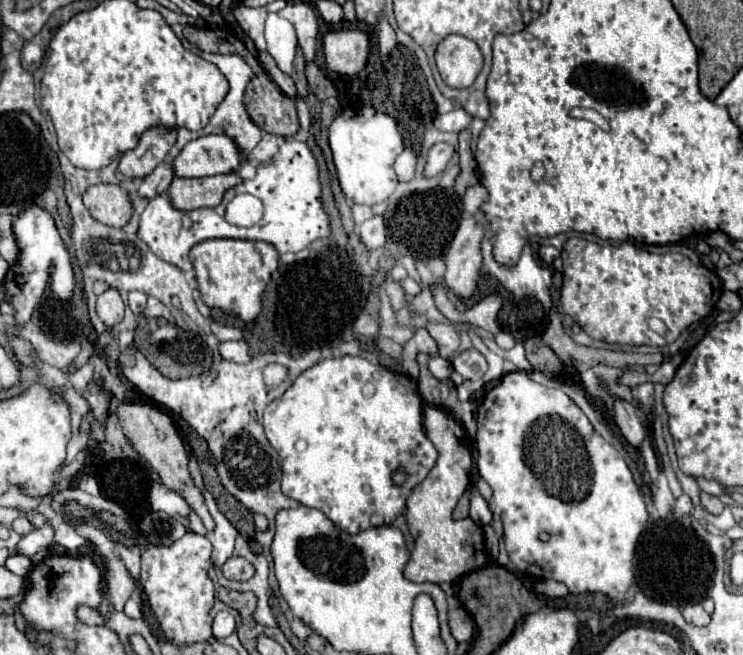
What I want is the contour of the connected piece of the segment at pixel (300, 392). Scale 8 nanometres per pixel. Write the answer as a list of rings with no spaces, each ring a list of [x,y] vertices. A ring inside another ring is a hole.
[[[344,356],[344,358],[328,358],[328,360],[322,360],[318,364],[314,364],[310,370],[306,370],[304,374],[300,374],[296,378],[296,382],[284,392],[282,398],[270,402],[264,410],[264,432],[266,432],[266,438],[268,442],[276,448],[280,460],[282,460],[282,492],[296,500],[298,504],[304,504],[304,506],[310,506],[310,508],[318,508],[322,510],[334,524],[336,528],[340,530],[346,530],[350,534],[358,534],[366,528],[370,528],[370,518],[372,514],[380,514],[384,518],[384,524],[392,524],[396,520],[396,516],[400,516],[404,512],[404,506],[406,506],[406,498],[410,494],[410,490],[422,482],[426,478],[426,474],[432,470],[436,458],[438,458],[438,452],[434,448],[434,444],[426,438],[424,434],[424,426],[422,426],[422,402],[420,402],[420,396],[418,396],[418,390],[416,390],[416,384],[404,376],[404,374],[396,374],[396,372],[390,372],[386,370],[384,366],[380,364],[372,364],[370,360],[362,358],[362,356]],[[396,470],[402,470],[406,474],[406,482],[402,486],[396,486],[394,480],[392,480],[392,474]]]

